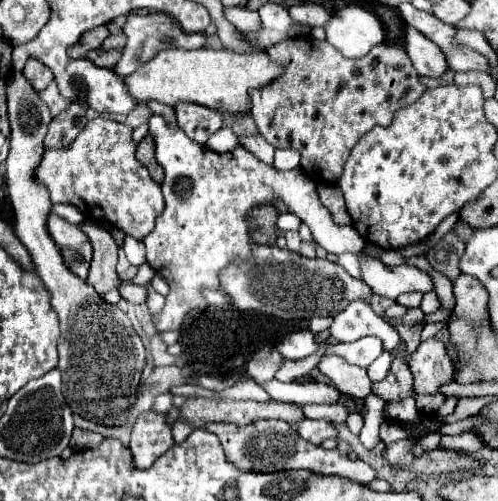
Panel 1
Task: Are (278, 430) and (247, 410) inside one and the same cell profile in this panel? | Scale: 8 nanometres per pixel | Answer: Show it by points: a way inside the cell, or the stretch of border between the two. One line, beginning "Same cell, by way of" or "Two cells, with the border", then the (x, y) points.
Two cells, with the border (204, 429), (205, 425), (209, 423), (225, 422), (245, 426), (261, 419), (280, 419), (286, 421), (291, 427), (296, 428)

